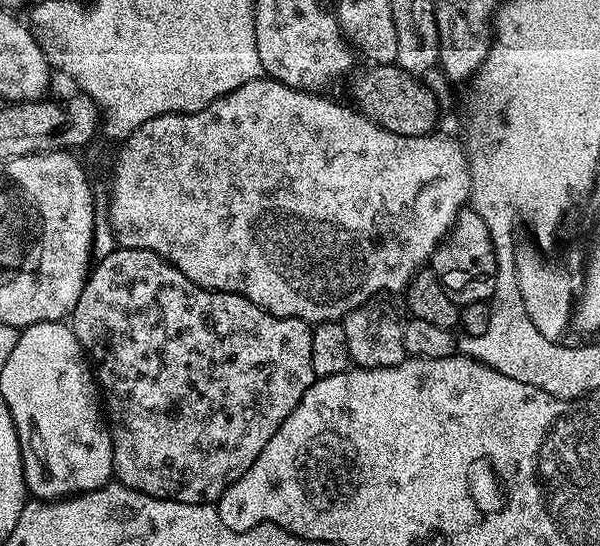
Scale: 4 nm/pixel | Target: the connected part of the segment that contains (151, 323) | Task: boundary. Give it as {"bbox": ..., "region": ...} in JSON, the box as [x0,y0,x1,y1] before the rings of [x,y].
{"bbox":[71,248,315,505],"region":[[[118,248],[110,252],[106,258],[100,259],[92,267],[85,280],[85,287],[75,304],[71,315],[71,325],[79,340],[81,349],[91,359],[96,381],[103,391],[103,410],[107,415],[107,429],[113,437],[113,472],[116,481],[122,486],[143,492],[152,498],[166,498],[172,502],[203,505],[220,503],[223,492],[255,460],[259,460],[259,452],[267,448],[267,440],[279,432],[279,424],[291,416],[291,412],[303,400],[303,392],[311,388],[315,380],[311,368],[311,336],[313,326],[298,318],[280,318],[261,310],[251,300],[238,294],[225,294],[221,290],[208,290],[183,276],[179,268],[175,268],[166,258],[160,258],[150,250],[127,250]]]}

